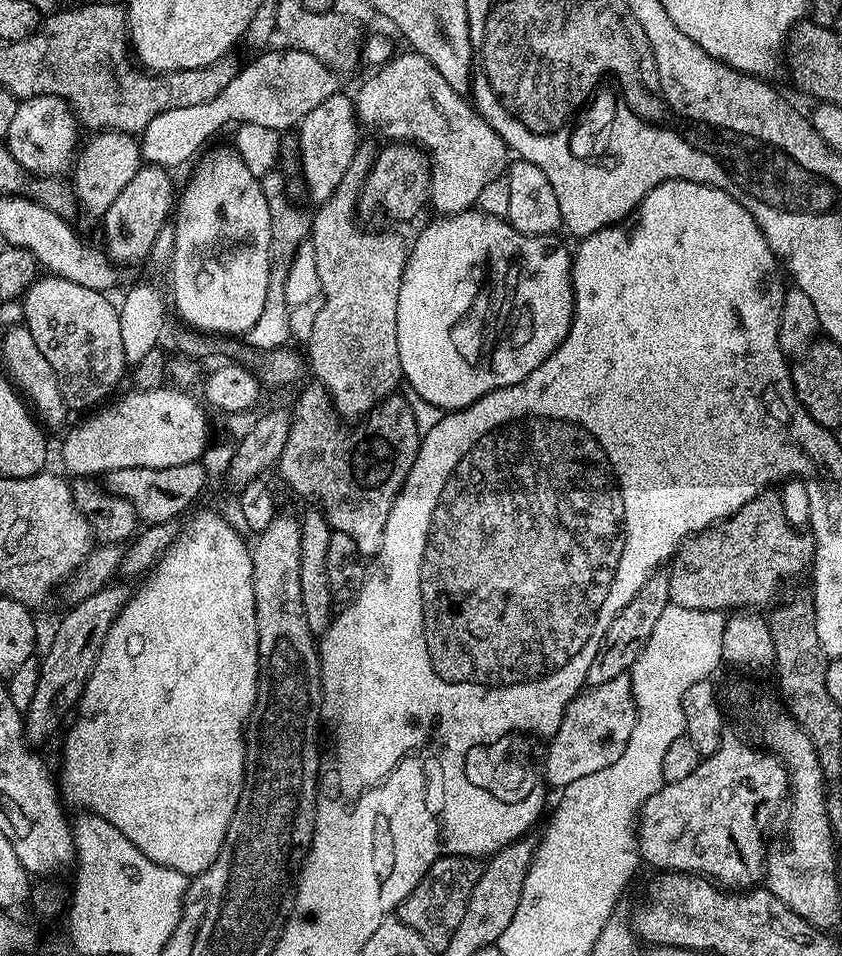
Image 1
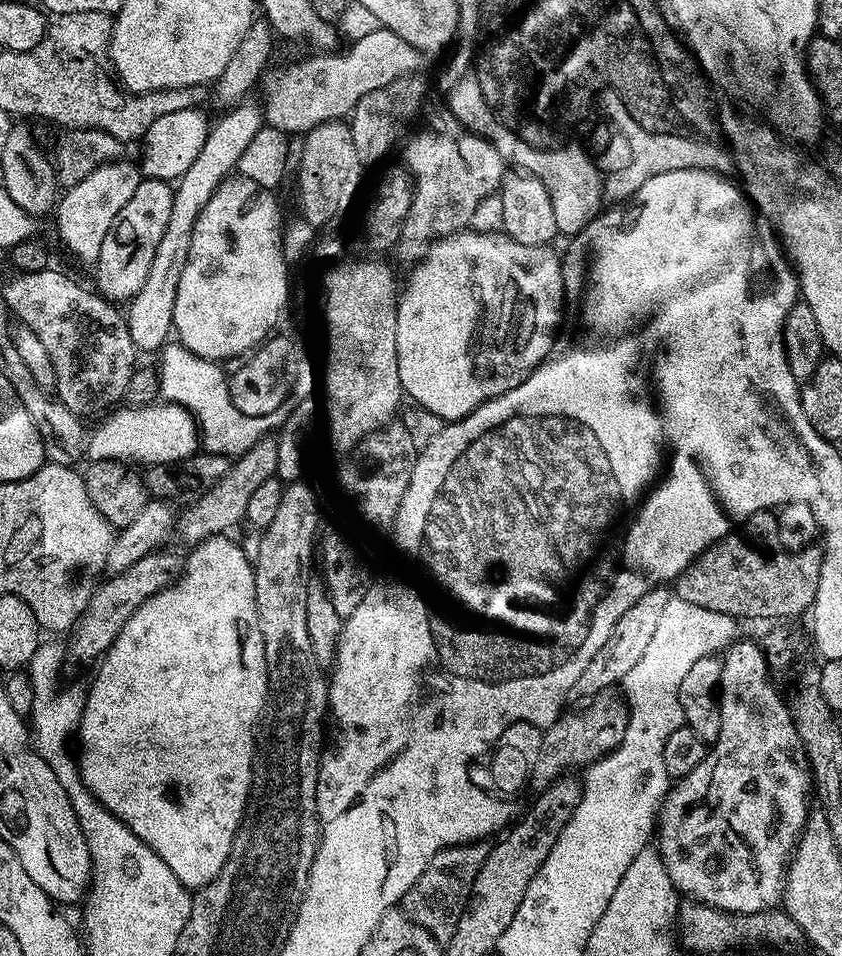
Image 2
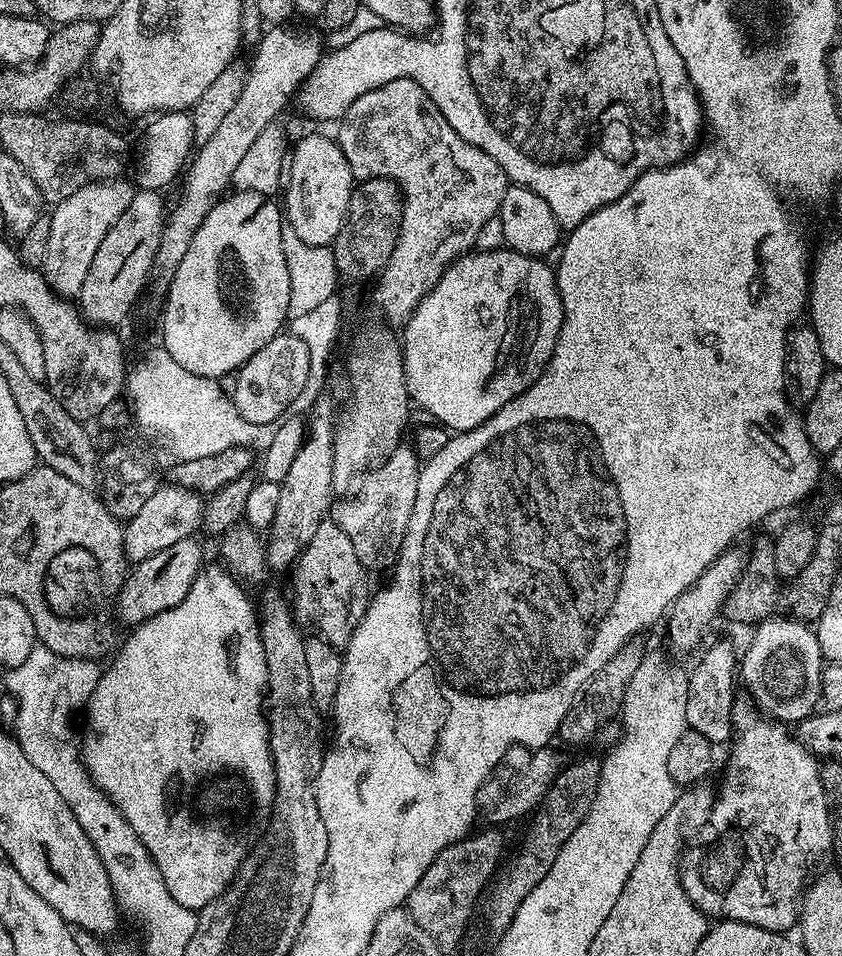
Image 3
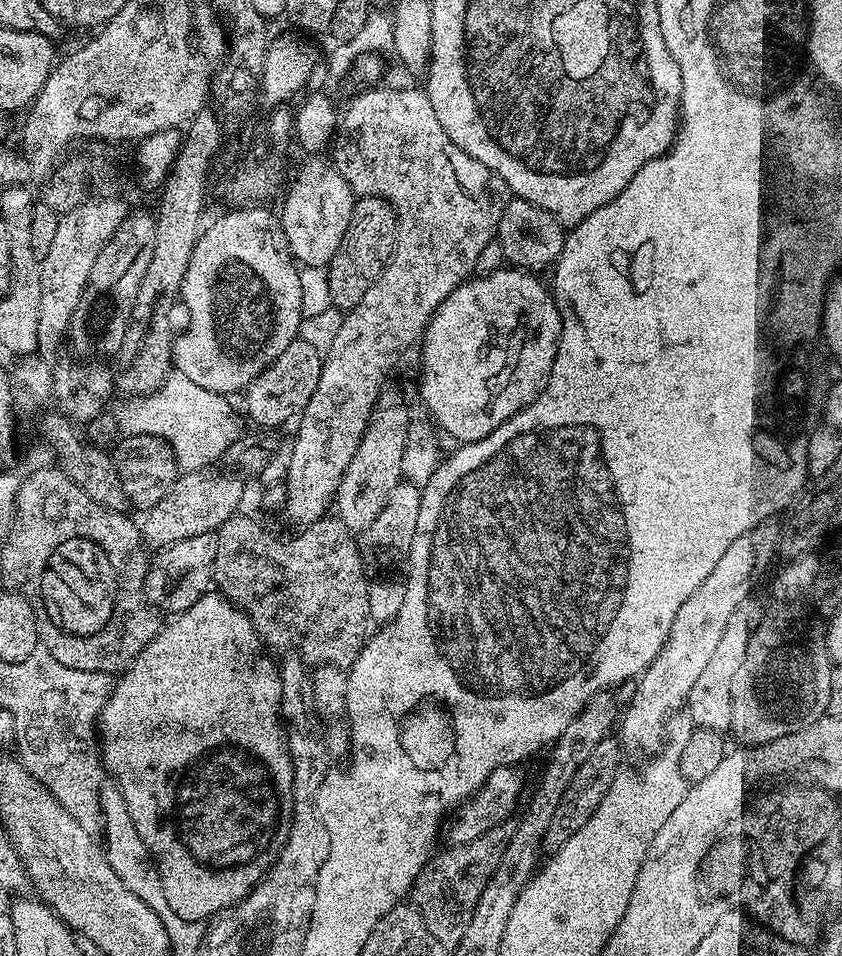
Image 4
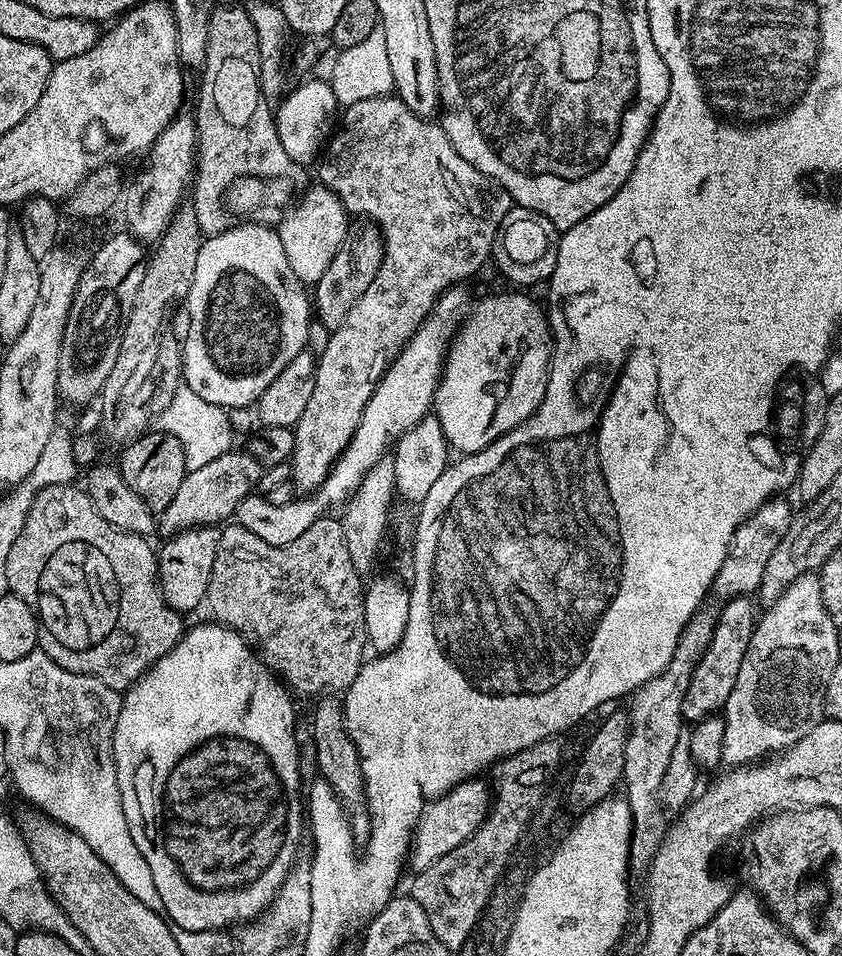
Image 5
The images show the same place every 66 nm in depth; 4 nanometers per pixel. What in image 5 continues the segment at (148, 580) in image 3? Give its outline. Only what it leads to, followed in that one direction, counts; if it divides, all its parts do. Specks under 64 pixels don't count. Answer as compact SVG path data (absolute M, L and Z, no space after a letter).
M205 526L202 528L188 528L184 532L169 535L168 540L158 552L160 565L160 589L164 595L164 601L175 612L189 614L199 604L205 603L210 586L210 574L214 570L214 558L218 554L218 542L220 541L220 528Z

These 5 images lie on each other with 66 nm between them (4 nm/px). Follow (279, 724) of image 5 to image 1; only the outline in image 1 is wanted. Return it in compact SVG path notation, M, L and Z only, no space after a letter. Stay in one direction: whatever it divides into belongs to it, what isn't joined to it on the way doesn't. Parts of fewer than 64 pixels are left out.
M218 511L200 512L192 521L183 525L176 541L156 561L154 570L147 573L144 585L133 591L124 608L106 634L106 642L100 651L98 662L90 674L80 696L80 717L72 724L64 740L64 765L58 772L58 788L69 805L77 804L80 810L93 816L106 818L110 826L118 826L134 846L146 858L167 868L178 870L186 877L202 874L218 858L226 830L244 785L244 729L256 701L258 678L258 626L254 610L254 586L252 585L252 553L245 537L240 536Z

